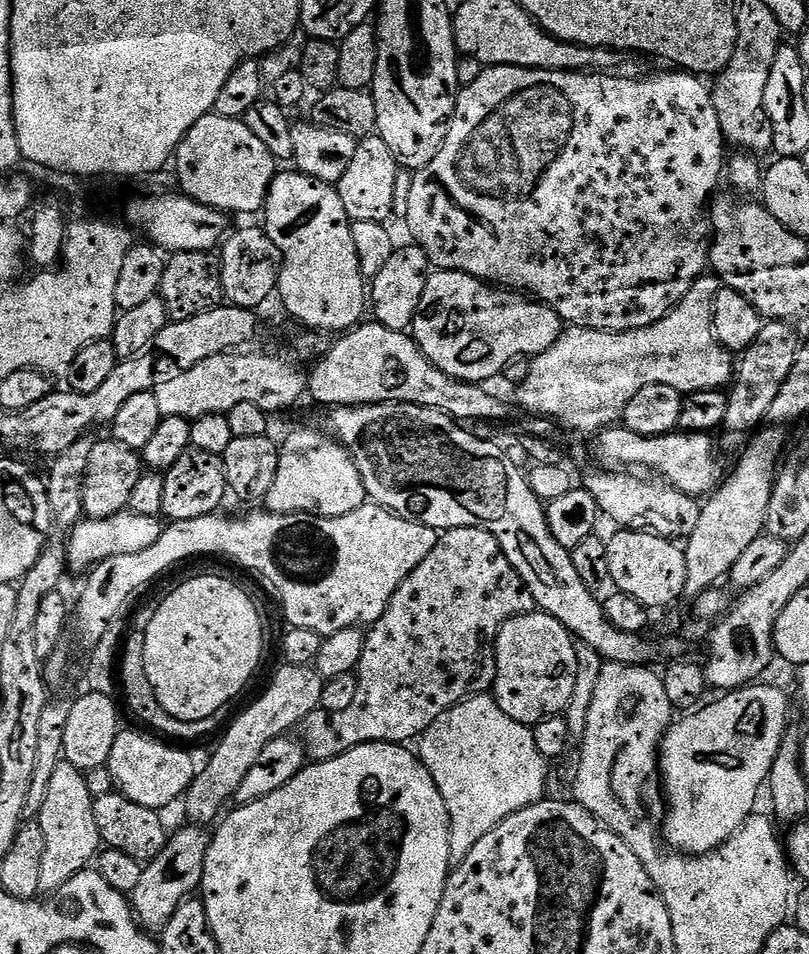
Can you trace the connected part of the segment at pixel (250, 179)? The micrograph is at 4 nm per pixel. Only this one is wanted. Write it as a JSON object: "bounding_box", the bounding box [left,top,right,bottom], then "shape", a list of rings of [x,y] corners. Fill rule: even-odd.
{"bounding_box":[174,114,278,214],"shape":[[[209,114],[198,118],[194,126],[180,139],[174,153],[175,179],[180,179],[179,191],[225,214],[232,212],[259,213],[264,206],[272,177],[278,171],[276,160],[257,134],[234,116]]]}

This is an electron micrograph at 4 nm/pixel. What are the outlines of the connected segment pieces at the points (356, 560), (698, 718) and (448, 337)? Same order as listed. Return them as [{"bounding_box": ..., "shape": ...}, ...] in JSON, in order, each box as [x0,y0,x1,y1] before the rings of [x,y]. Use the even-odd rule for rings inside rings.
[{"bounding_box":[200,502,438,637],"shape":[[[371,502],[361,503],[341,516],[332,516],[332,524],[324,524],[324,532],[332,536],[331,547],[338,550],[336,568],[328,577],[322,578],[322,583],[312,585],[291,584],[284,577],[275,577],[277,572],[271,572],[269,557],[274,551],[274,546],[281,543],[285,533],[282,530],[282,521],[272,520],[270,511],[265,511],[261,516],[244,516],[241,520],[224,520],[220,524],[220,537],[216,540],[215,530],[208,528],[200,544],[204,548],[212,548],[216,544],[217,550],[222,555],[245,560],[254,571],[260,572],[261,578],[268,583],[269,590],[276,595],[276,600],[280,603],[280,608],[291,627],[314,631],[327,637],[335,634],[337,629],[359,625],[359,620],[368,620],[367,622],[379,620],[384,613],[388,597],[393,596],[400,583],[425,560],[438,539],[437,529],[427,528],[416,520],[407,520],[406,517],[398,516],[387,508]]]},{"bounding_box":[658,683,786,854],"shape":[[[760,683],[721,695],[721,700],[706,705],[701,712],[678,721],[663,733],[658,756],[660,752],[668,813],[662,819],[662,840],[669,849],[680,854],[699,854],[723,843],[737,825],[732,820],[732,807],[748,787],[753,787],[757,777],[767,773],[776,758],[786,700],[778,689]]]},{"bounding_box":[410,270,561,382],"shape":[[[447,270],[433,271],[424,280],[410,325],[410,335],[429,363],[455,380],[469,382],[488,382],[484,380],[507,360],[542,352],[561,330],[560,315],[539,300],[493,286],[467,272]]]}]

